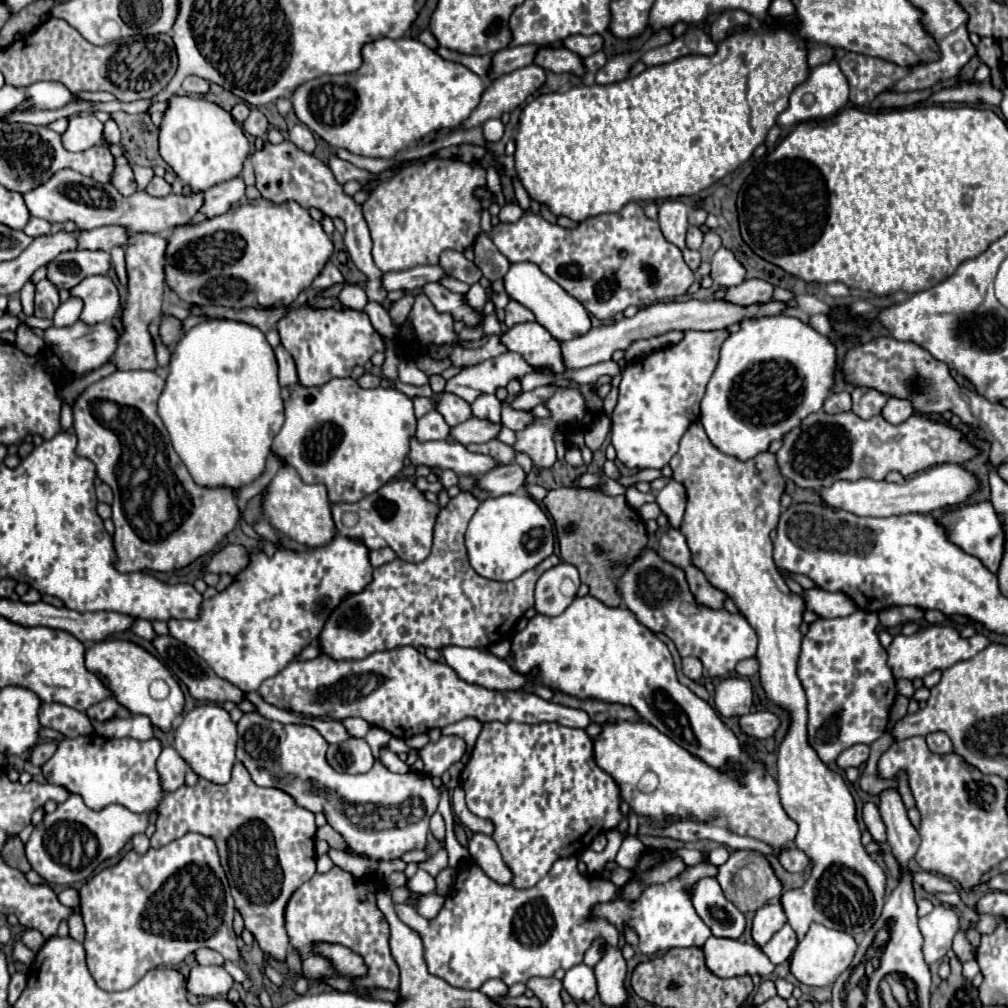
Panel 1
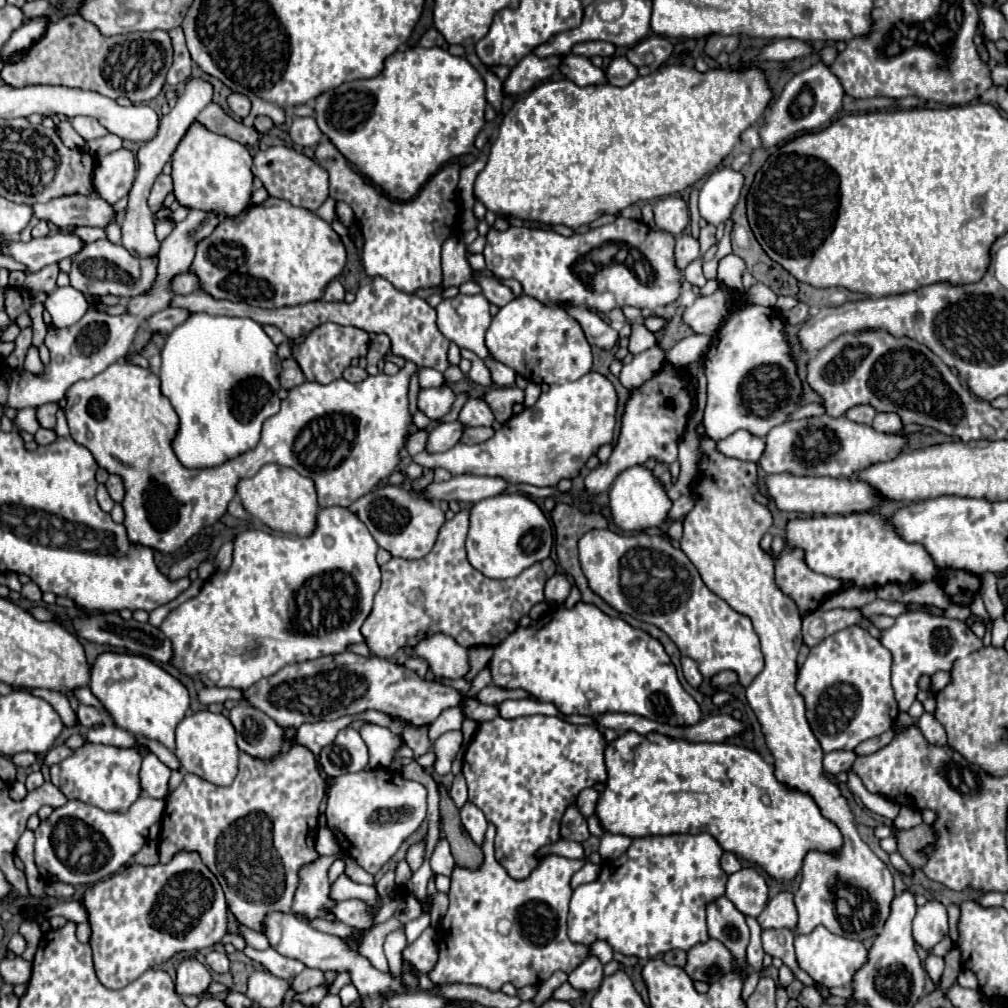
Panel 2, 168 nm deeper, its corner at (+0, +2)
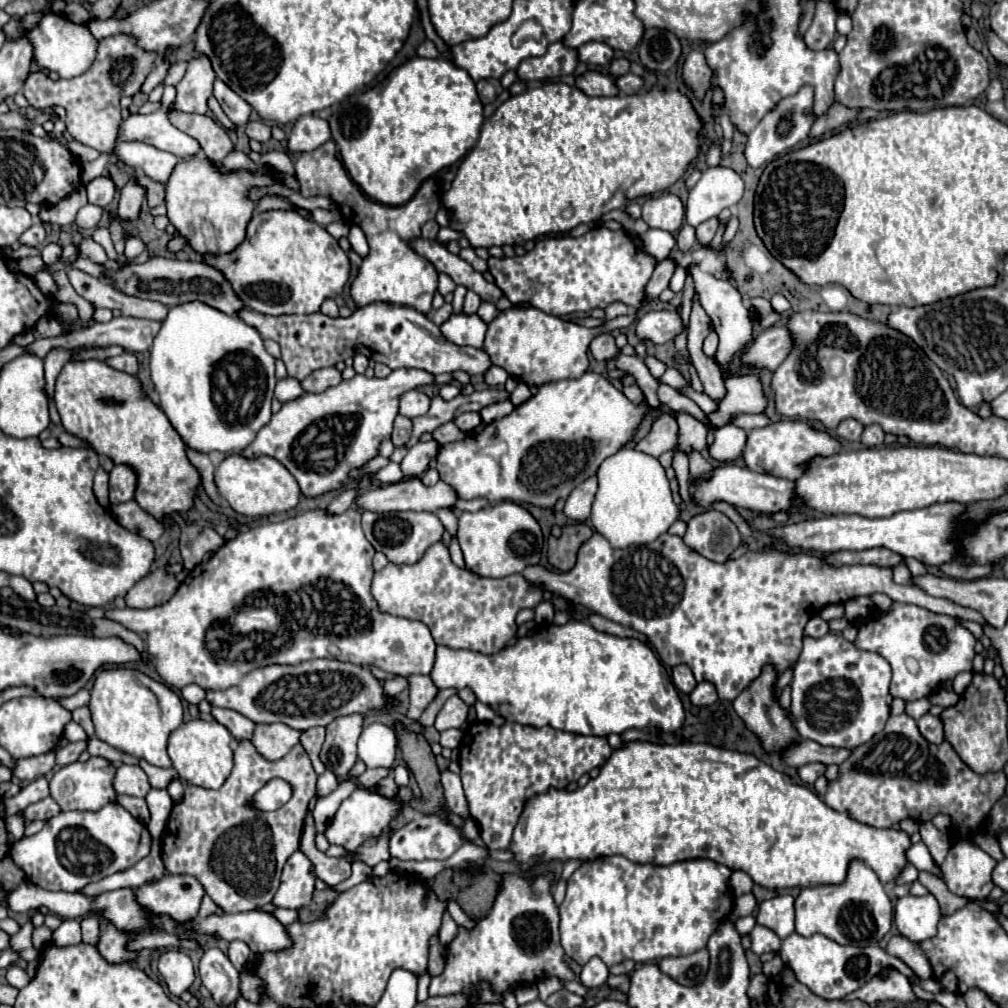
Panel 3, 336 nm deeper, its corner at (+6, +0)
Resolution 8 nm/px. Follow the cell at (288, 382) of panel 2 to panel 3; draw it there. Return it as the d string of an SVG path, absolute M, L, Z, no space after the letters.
M285 376L285 378L277 380L275 386L275 398L277 398L279 402L295 400L297 396L301 396L301 392L303 392L303 388L301 388L301 384L299 384L295 378Z

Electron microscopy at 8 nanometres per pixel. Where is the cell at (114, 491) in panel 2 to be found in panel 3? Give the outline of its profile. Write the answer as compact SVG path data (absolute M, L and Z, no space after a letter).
M115 466L109 472L109 500L111 500L111 504L133 500L133 492L135 492L133 470L125 468L125 466Z

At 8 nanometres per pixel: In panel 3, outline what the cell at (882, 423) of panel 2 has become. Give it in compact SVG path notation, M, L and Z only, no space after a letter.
M871 424L871 426L867 426L867 428L863 430L863 436L861 436L861 440L863 440L863 444L867 444L867 446L879 448L879 446L883 446L885 432L883 432L883 428L881 428L879 424Z

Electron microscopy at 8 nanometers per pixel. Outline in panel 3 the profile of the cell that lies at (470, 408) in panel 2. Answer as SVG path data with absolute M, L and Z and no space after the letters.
M465 412L465 414L457 416L457 420L455 420L455 424L457 424L463 432L471 432L471 430L475 430L481 422L483 422L483 420L481 420L481 416L479 416L477 412Z

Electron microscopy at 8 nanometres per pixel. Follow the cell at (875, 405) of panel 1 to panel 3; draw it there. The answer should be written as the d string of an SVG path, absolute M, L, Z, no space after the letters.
M847 418L837 426L837 436L847 442L859 442L861 432L863 432L863 424L855 418Z

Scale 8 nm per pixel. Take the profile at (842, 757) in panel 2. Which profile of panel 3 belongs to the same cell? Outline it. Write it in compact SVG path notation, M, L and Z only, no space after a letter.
M819 762L817 764L805 764L799 768L799 776L805 784L813 784L821 774L825 774L825 770L827 770L827 766L819 764Z

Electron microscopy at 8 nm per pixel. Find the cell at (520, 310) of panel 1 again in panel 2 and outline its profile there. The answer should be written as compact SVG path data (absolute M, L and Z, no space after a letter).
M477 274L473 280L481 286L481 294L483 294L491 304L497 304L499 308L505 306L507 302L511 302L511 300L515 298L513 292L511 292L505 284L501 284L495 276L483 276L483 274Z

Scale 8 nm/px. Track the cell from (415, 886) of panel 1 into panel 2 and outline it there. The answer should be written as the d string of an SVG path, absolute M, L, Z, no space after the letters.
M421 838L417 844L413 844L413 846L407 848L405 860L407 860L407 864L411 866L413 872L423 864L423 860L425 860L425 838Z

